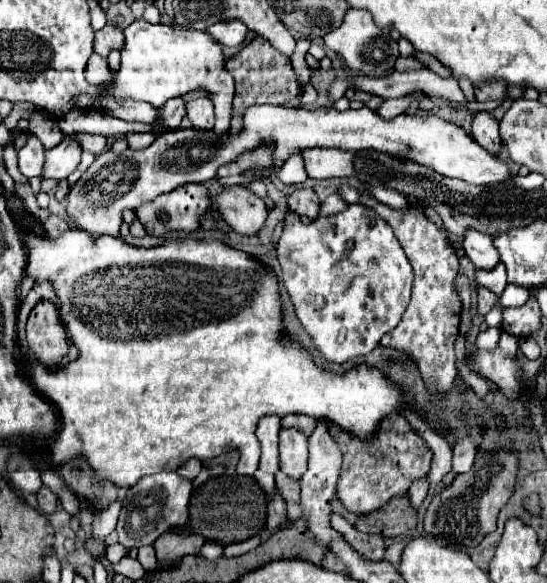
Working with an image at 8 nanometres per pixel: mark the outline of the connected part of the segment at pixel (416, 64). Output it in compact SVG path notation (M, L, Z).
M399 57L397 59L397 63L395 63L395 69L397 71L413 71L413 69L421 69L421 67L425 67L419 59L415 59L415 57Z

